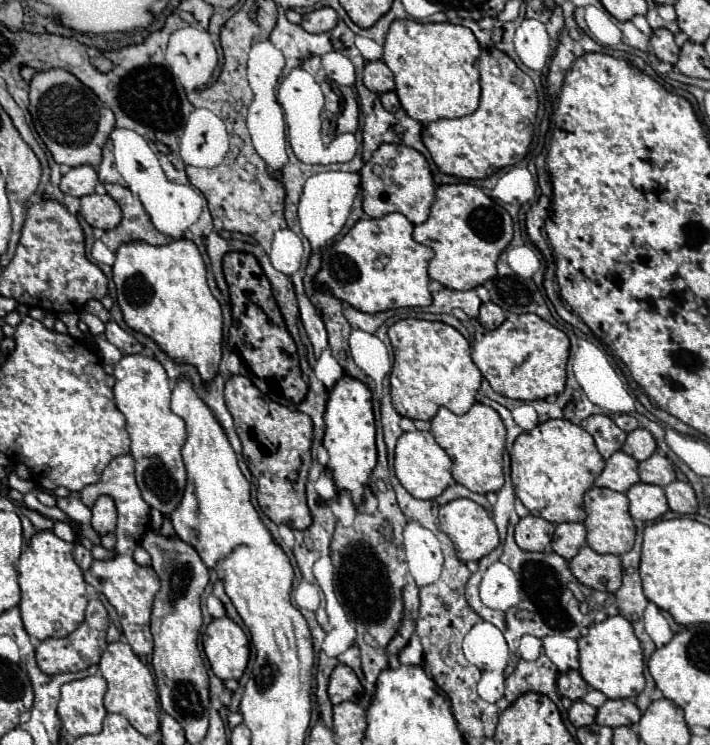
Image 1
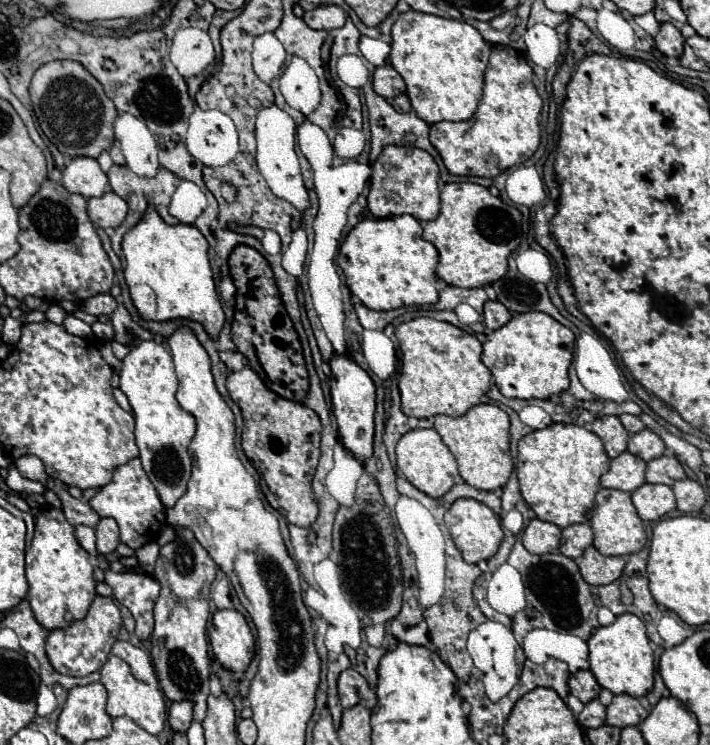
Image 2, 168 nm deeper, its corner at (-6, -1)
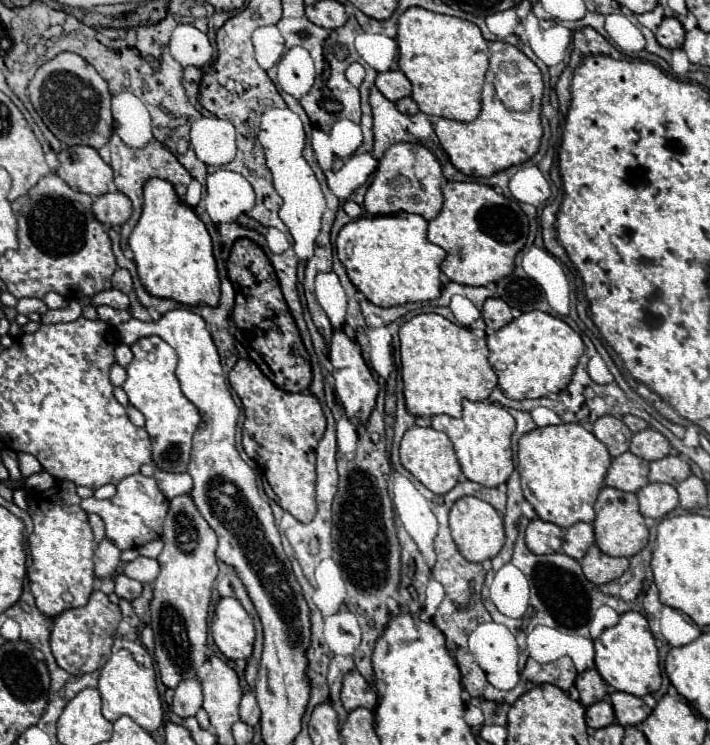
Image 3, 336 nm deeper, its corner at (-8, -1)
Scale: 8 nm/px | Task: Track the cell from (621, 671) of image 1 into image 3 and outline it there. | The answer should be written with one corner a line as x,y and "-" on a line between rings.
627,611
621,615
615,627
605,629
595,639
595,665
607,685
613,685
617,691
625,691
637,697
653,693
661,687
661,669
659,669
659,653
655,647
655,639
649,631
647,619
637,611

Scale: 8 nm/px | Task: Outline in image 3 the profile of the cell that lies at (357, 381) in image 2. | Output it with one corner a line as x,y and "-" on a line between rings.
333,329
331,341
329,341
329,359
333,363
333,379
335,379
335,393
339,395
347,417
353,425
363,425
369,417
369,413
375,407
375,397
379,393
379,385
375,381
375,377
371,375
361,349
357,347
357,343
343,331
343,329

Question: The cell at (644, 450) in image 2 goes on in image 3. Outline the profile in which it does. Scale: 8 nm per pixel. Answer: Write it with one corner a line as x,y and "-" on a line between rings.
645,429
633,435
631,439
631,453
645,459
645,461
657,461
669,455
669,441
655,429

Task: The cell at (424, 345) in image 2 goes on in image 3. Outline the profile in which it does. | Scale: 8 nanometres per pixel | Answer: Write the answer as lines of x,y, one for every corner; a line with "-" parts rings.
423,313
415,315
411,321
407,321
399,329
399,339
401,339
401,375
403,375
403,395
407,403
407,411
415,417
435,417
435,415
449,415
449,417
461,417
461,401
485,401
493,387
497,385
497,375
491,369
487,357
489,357
489,347
483,337
477,337
473,331
467,327
459,327
451,323
449,319
443,319
437,313

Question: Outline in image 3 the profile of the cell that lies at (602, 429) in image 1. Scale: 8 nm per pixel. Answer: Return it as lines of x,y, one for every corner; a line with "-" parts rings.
603,415
593,423
593,435
605,443
605,447
609,449
611,457
619,457
621,453
629,451
629,443
633,433
629,431
629,427
613,415

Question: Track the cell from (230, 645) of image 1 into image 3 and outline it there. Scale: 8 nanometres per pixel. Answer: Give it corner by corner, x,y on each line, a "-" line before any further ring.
223,597
211,621
211,635
219,651
237,661
249,659
255,641
255,627
249,613
235,597

